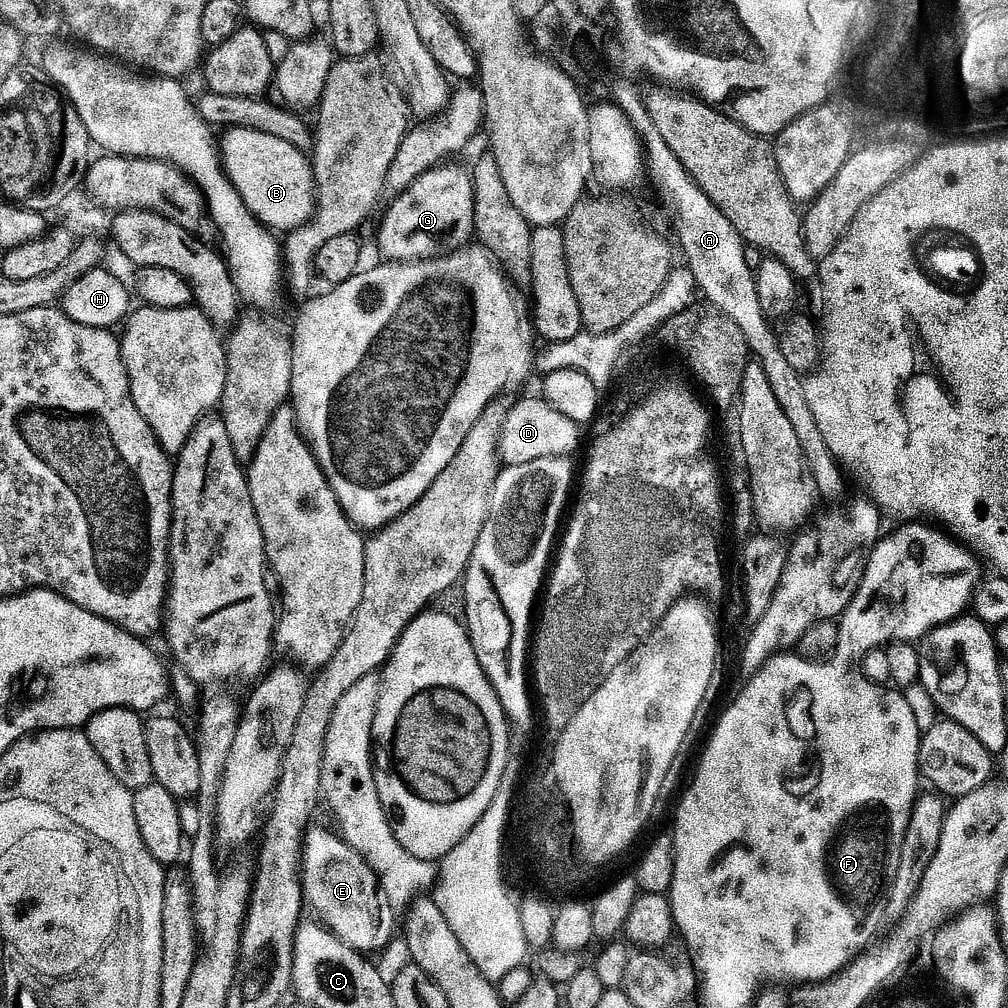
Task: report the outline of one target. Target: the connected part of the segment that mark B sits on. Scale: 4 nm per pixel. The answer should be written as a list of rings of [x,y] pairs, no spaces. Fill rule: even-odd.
[[[229,128],[223,135],[218,151],[224,175],[265,228],[287,234],[312,219],[316,211],[316,177],[312,175],[311,159],[301,149],[253,128]]]

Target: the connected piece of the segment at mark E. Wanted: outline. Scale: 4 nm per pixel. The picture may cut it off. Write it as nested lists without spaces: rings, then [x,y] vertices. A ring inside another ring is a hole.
[[[309,827],[304,833],[299,878],[305,905],[316,911],[314,916],[319,923],[356,952],[382,951],[392,940],[392,912],[381,893],[380,878],[343,836],[316,827]]]

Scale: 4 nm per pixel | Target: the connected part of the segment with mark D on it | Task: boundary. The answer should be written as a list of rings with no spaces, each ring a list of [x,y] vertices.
[[[543,398],[522,400],[509,410],[504,425],[502,423],[499,425],[498,456],[505,465],[514,468],[551,456],[571,457],[572,451],[580,444],[580,432],[582,432],[581,425],[552,409]]]

